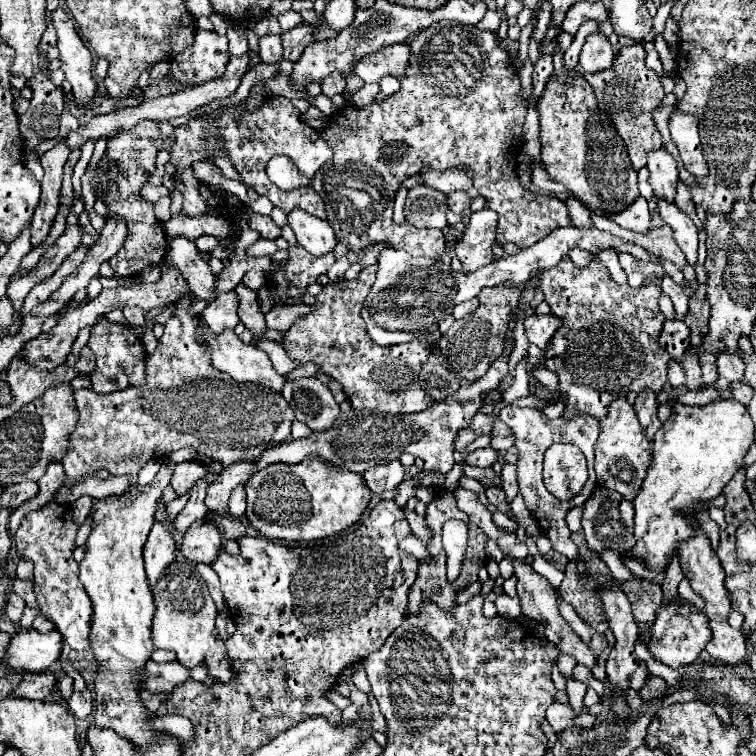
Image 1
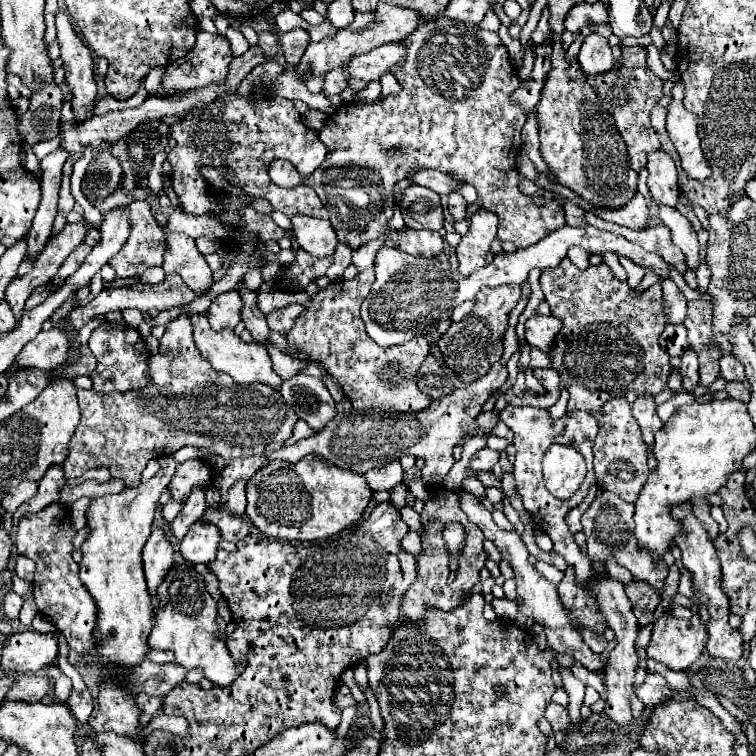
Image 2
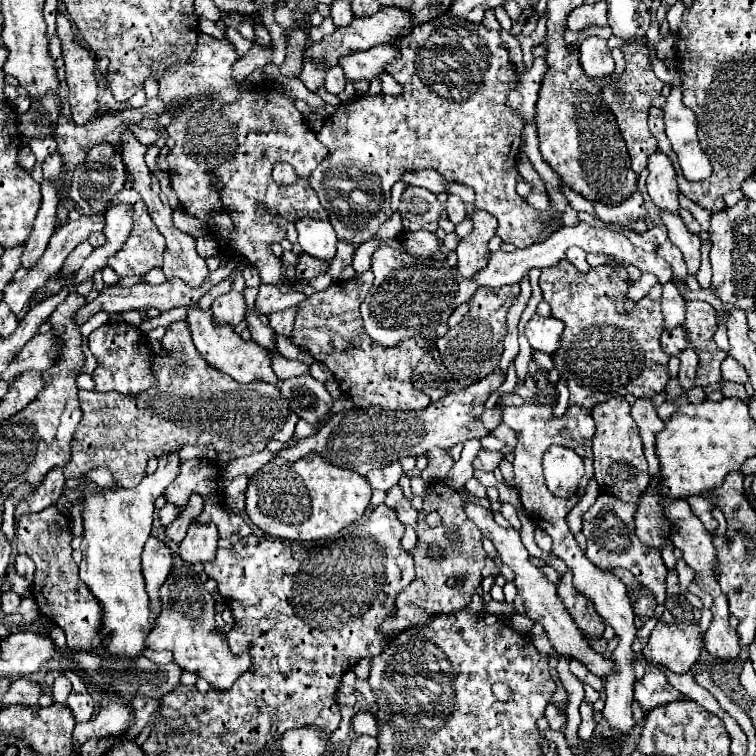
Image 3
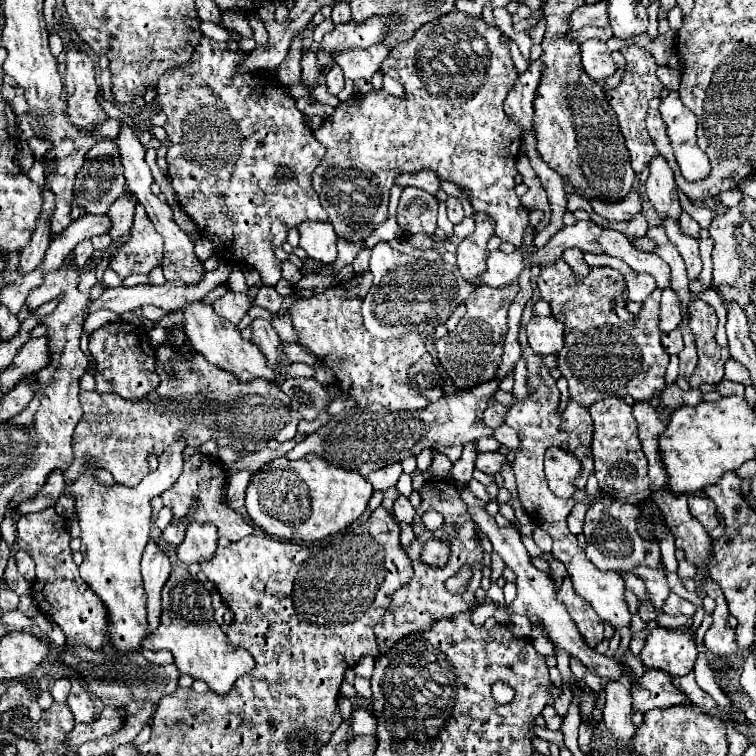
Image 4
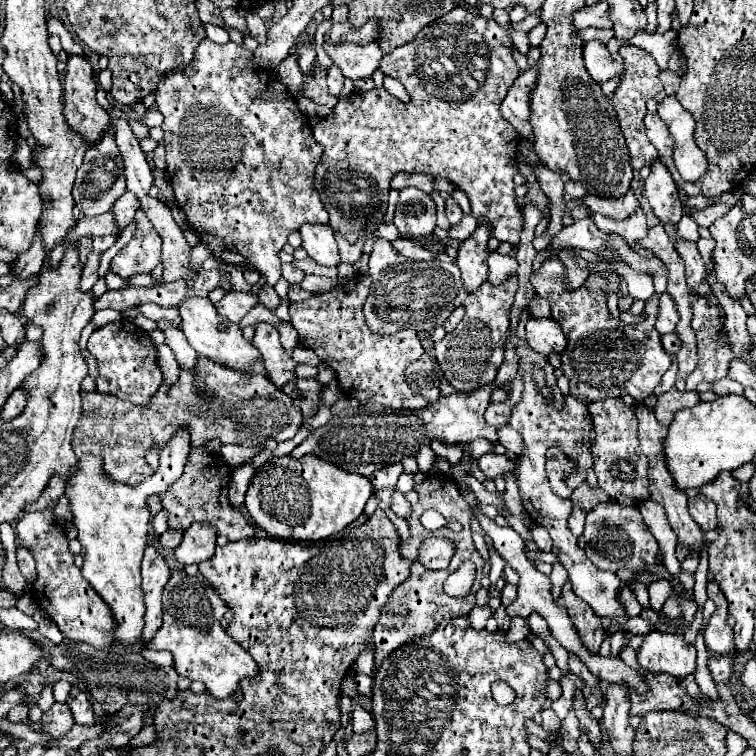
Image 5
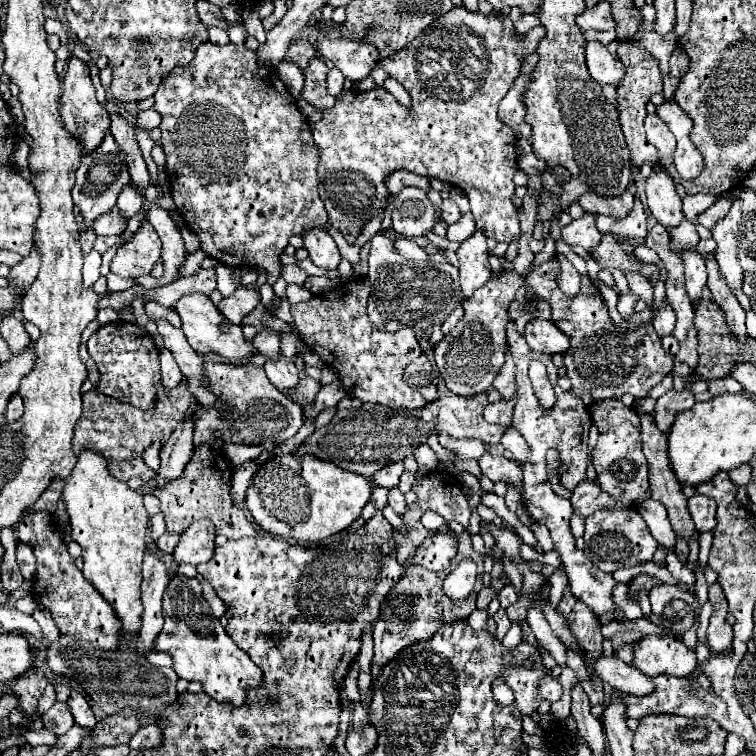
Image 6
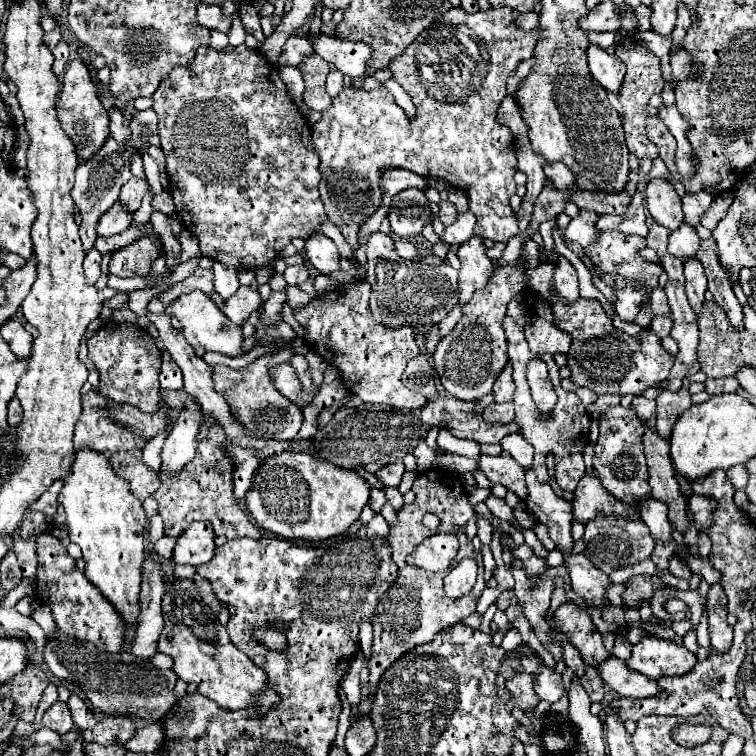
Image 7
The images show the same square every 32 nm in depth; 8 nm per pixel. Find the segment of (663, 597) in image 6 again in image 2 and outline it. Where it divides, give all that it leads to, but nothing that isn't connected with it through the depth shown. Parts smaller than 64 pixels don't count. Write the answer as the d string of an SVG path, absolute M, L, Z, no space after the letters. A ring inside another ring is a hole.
M598 490L594 502L588 506L588 510L582 516L582 532L586 534L586 542L588 542L588 556L592 560L598 562L606 562L608 554L616 556L616 562L624 568L628 568L636 580L644 580L648 584L652 584L658 592L662 592L664 586L664 578L668 574L668 566L666 564L652 564L652 556L648 552L638 552L638 540L634 538L634 504L628 504L624 500L620 500L620 496L612 494L612 492L604 492Z

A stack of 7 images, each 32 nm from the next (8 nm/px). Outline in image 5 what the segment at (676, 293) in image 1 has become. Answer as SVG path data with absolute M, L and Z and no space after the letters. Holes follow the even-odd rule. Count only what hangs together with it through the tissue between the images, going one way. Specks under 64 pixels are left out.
M664 292L660 296L660 310L658 310L658 322L656 322L656 330L660 334L668 334L674 332L676 324L678 324L680 316L676 312L676 304L672 300L672 296L668 292Z

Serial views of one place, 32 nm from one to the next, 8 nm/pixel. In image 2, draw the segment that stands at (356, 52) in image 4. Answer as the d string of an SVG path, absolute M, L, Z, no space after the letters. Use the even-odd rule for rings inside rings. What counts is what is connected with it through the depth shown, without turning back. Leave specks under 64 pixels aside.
M384 44L384 48L376 48L374 52L354 56L348 62L348 74L362 78L364 82L380 80L386 72L396 74L396 68L404 64L404 46L402 44Z

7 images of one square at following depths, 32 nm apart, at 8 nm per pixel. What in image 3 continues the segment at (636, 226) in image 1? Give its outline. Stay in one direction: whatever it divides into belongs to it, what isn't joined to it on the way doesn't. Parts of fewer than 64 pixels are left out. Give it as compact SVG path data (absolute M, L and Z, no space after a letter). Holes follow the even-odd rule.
M634 192L624 204L620 206L604 206L604 204L594 204L596 216L604 222L612 222L612 224L624 224L624 226L632 226L640 220L646 220L646 206L644 206L644 198L640 196L640 192Z

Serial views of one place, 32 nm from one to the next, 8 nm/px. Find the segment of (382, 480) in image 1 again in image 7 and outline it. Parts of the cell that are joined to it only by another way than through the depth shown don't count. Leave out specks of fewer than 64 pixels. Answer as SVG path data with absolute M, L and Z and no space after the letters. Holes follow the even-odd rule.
M402 460L394 462L394 464L386 464L382 470L378 470L374 476L384 484L384 486L398 486L404 474L404 464Z

